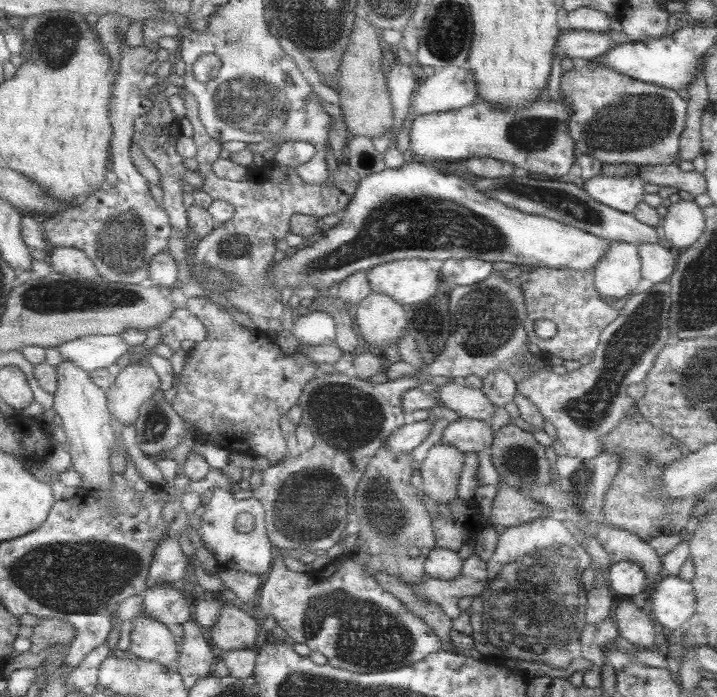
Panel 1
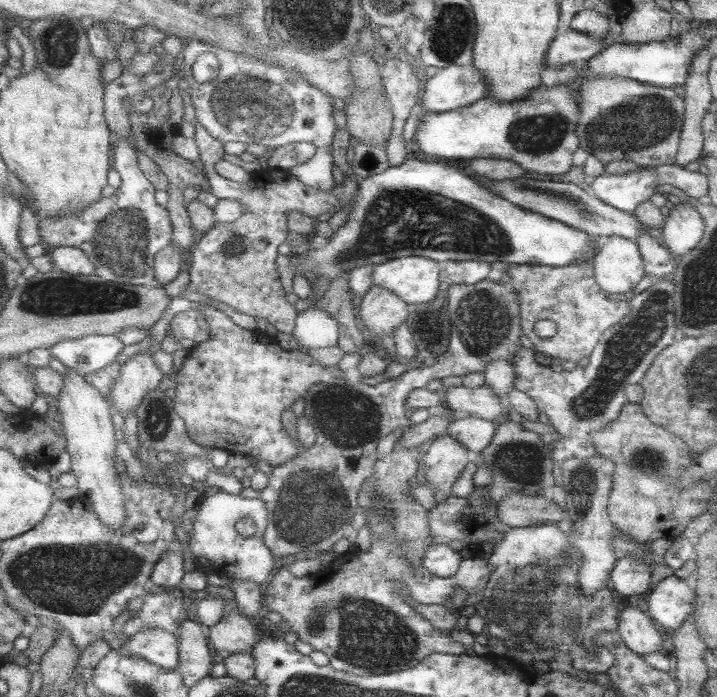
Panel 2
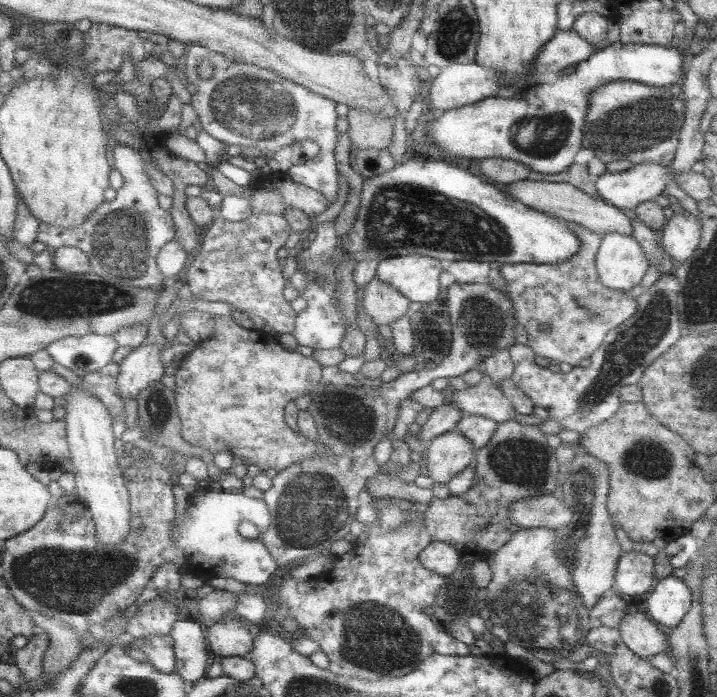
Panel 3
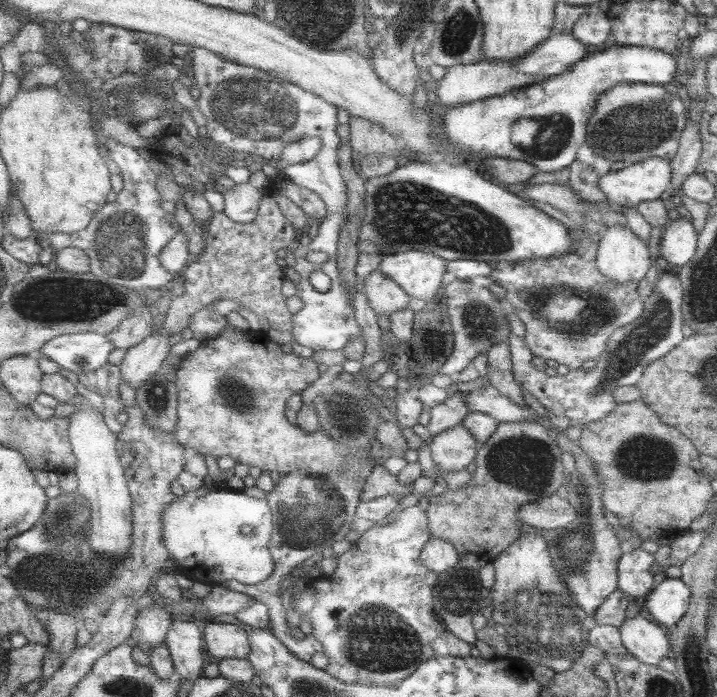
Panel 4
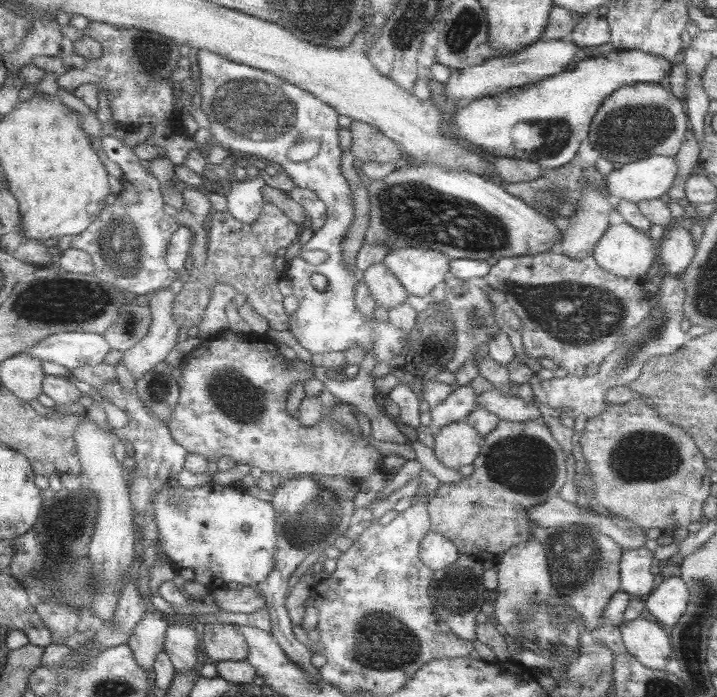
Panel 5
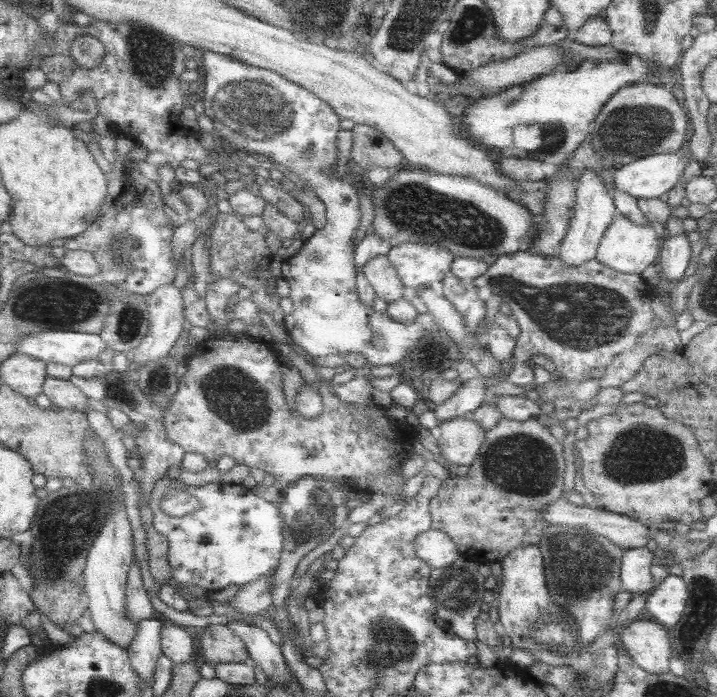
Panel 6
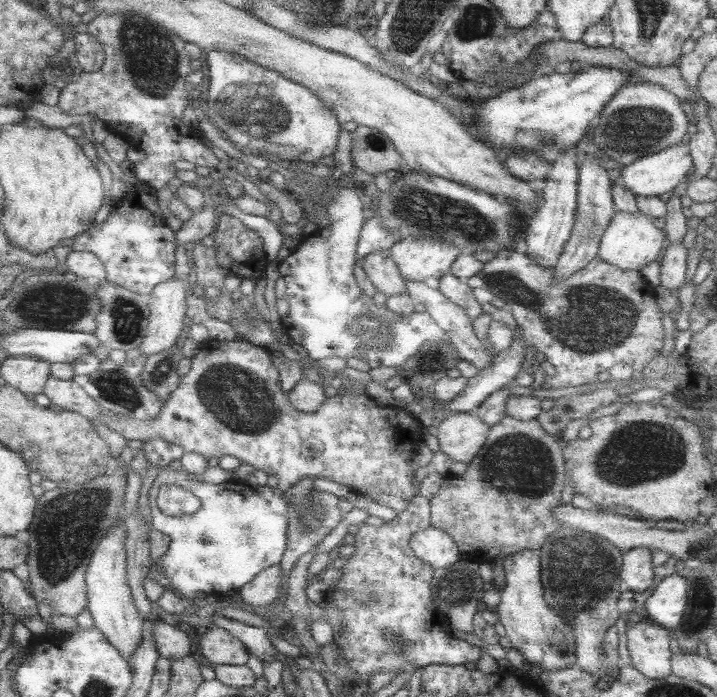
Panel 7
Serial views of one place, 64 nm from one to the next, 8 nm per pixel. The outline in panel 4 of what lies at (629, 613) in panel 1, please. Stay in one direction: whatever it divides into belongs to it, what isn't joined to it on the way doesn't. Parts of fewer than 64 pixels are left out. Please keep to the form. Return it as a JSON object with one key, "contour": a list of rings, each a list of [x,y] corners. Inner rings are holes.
{"contour":[[[645,614],[625,618],[619,626],[623,648],[633,654],[641,664],[659,666],[669,656],[669,638],[665,628],[655,624]]]}

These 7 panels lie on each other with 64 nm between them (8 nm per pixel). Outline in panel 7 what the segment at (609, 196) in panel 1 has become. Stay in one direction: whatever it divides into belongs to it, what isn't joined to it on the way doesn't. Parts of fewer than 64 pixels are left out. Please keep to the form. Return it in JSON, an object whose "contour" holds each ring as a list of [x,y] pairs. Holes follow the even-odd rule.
{"contour":[[[683,140],[679,144],[665,146],[665,150],[659,150],[655,154],[643,156],[643,158],[637,158],[635,162],[627,164],[621,170],[621,182],[635,196],[657,196],[657,198],[665,198],[687,176],[687,172],[689,172],[691,166],[693,166],[693,158],[689,154],[689,146]]]}

